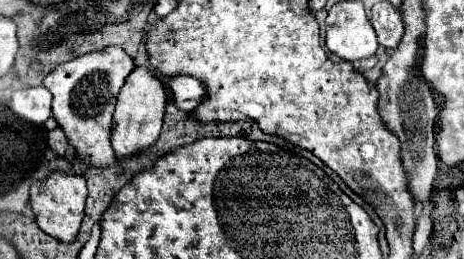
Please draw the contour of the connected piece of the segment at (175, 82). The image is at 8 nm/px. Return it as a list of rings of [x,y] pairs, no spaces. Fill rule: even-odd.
[[[173,76],[165,86],[171,90],[171,100],[179,110],[193,110],[207,96],[205,86],[191,76]]]

